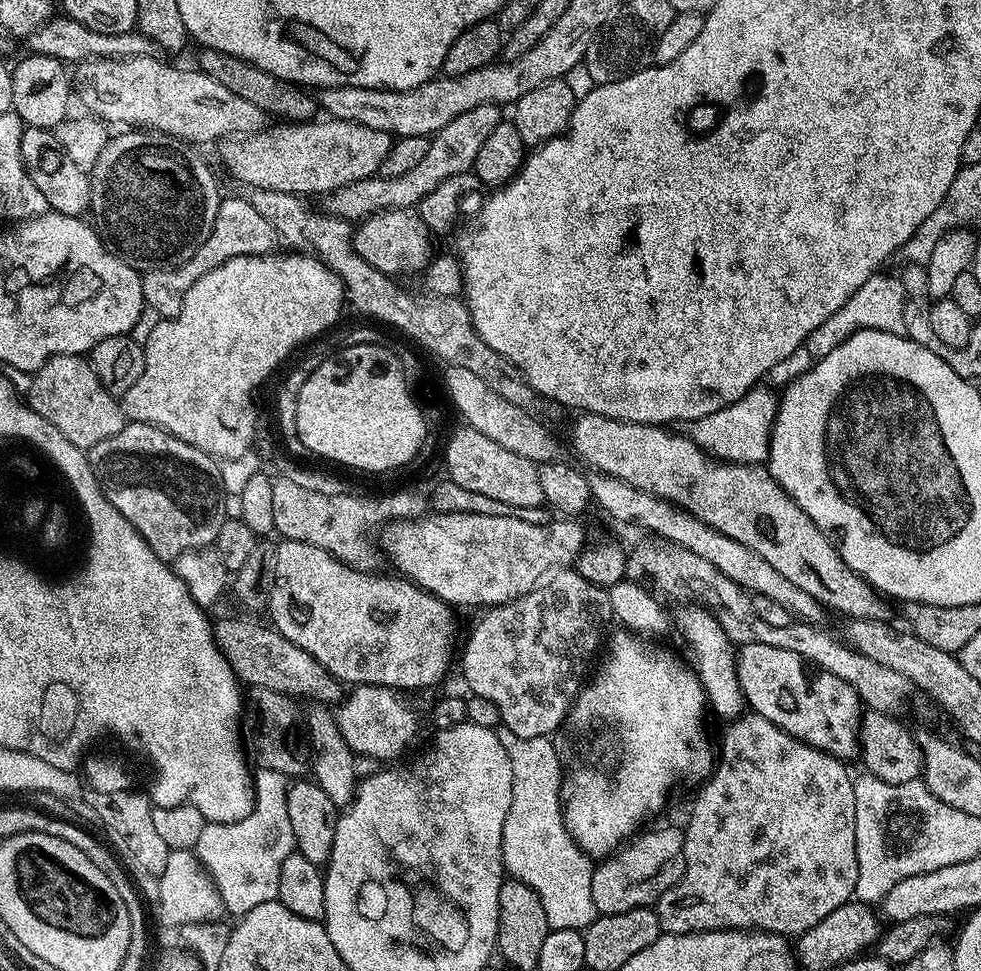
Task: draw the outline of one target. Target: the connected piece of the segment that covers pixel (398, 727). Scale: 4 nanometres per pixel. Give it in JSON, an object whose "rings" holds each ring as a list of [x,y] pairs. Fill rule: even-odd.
{"rings":[[[373,684],[359,685],[349,692],[352,693],[339,701],[340,709],[334,712],[336,725],[348,749],[368,760],[392,762],[400,758],[395,756],[402,755],[416,736],[416,712],[404,701],[407,699],[397,689],[379,688]]]}

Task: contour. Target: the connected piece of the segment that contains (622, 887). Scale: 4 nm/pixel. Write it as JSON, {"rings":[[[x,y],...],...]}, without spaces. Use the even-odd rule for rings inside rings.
{"rings":[[[656,828],[653,832],[637,835],[631,842],[625,843],[615,854],[603,857],[592,869],[590,898],[593,909],[599,915],[613,916],[629,912],[635,908],[647,908],[655,905],[660,895],[670,890],[678,879],[678,861],[682,856],[682,832],[677,828]]]}

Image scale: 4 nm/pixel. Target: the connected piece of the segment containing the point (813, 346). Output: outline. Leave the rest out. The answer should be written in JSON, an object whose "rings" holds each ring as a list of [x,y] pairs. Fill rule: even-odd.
{"rings":[[[877,274],[871,276],[850,298],[840,307],[837,312],[830,314],[818,330],[814,330],[806,341],[806,352],[812,358],[819,358],[830,354],[839,344],[845,343],[850,338],[850,334],[861,332],[862,330],[882,330],[892,335],[901,335],[904,331],[903,326],[903,303],[906,302],[906,294],[903,293],[903,282],[899,275],[884,276]]]}

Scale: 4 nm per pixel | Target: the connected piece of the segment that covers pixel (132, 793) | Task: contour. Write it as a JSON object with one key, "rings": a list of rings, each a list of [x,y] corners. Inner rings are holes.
{"rings":[[[88,790],[84,800],[90,811],[96,815],[100,823],[99,831],[103,839],[114,849],[125,869],[133,877],[152,876],[159,878],[168,860],[170,849],[158,838],[158,830],[154,830],[152,821],[153,809],[147,795],[139,796],[136,790]]]}

